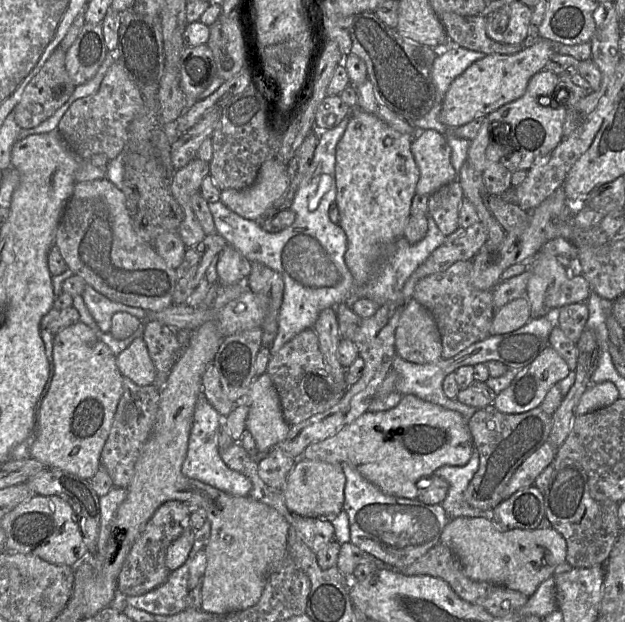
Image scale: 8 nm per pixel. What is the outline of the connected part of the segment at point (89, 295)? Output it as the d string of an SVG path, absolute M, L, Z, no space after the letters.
M89 284L85 285L81 296L90 314L95 319L99 331L102 333L110 333L111 319L117 312L129 313L140 320L147 317L148 312L146 310L114 302L96 291Z

